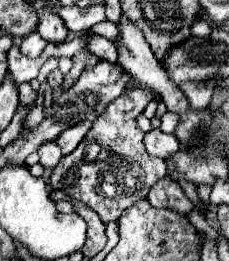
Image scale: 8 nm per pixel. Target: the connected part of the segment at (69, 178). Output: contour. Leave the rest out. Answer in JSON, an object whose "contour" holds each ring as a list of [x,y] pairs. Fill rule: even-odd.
{"contour":[[[127,88],[117,100],[107,104],[107,108],[93,122],[87,136],[79,146],[63,156],[53,168],[49,186],[53,190],[65,192],[71,200],[81,200],[93,208],[99,218],[107,224],[117,220],[125,208],[143,200],[149,188],[167,174],[167,164],[161,158],[151,158],[143,144],[143,132],[137,126],[137,118],[143,114],[145,106],[153,100],[153,92],[147,88]],[[109,184],[111,188],[101,188]]]}

